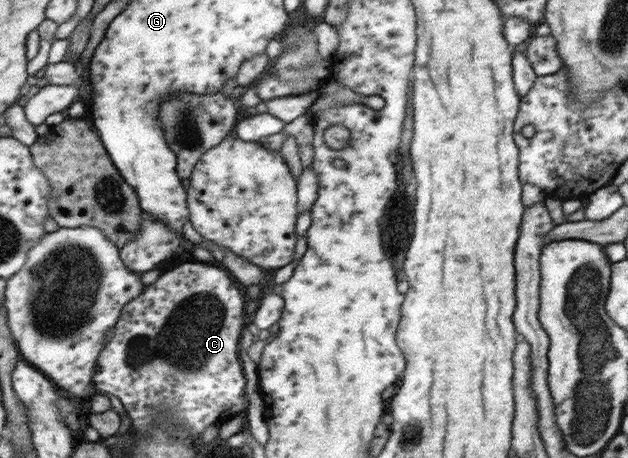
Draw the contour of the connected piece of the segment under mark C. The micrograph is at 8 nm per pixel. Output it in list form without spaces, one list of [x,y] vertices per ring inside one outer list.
[[[194,260],[166,270],[123,307],[112,340],[98,355],[93,384],[101,392],[118,398],[122,410],[131,419],[131,433],[150,435],[158,416],[170,410],[168,422],[176,430],[186,428],[192,440],[200,441],[208,426],[220,427],[232,416],[247,410],[246,378],[239,357],[240,334],[247,323],[246,305],[240,283],[216,264]]]

